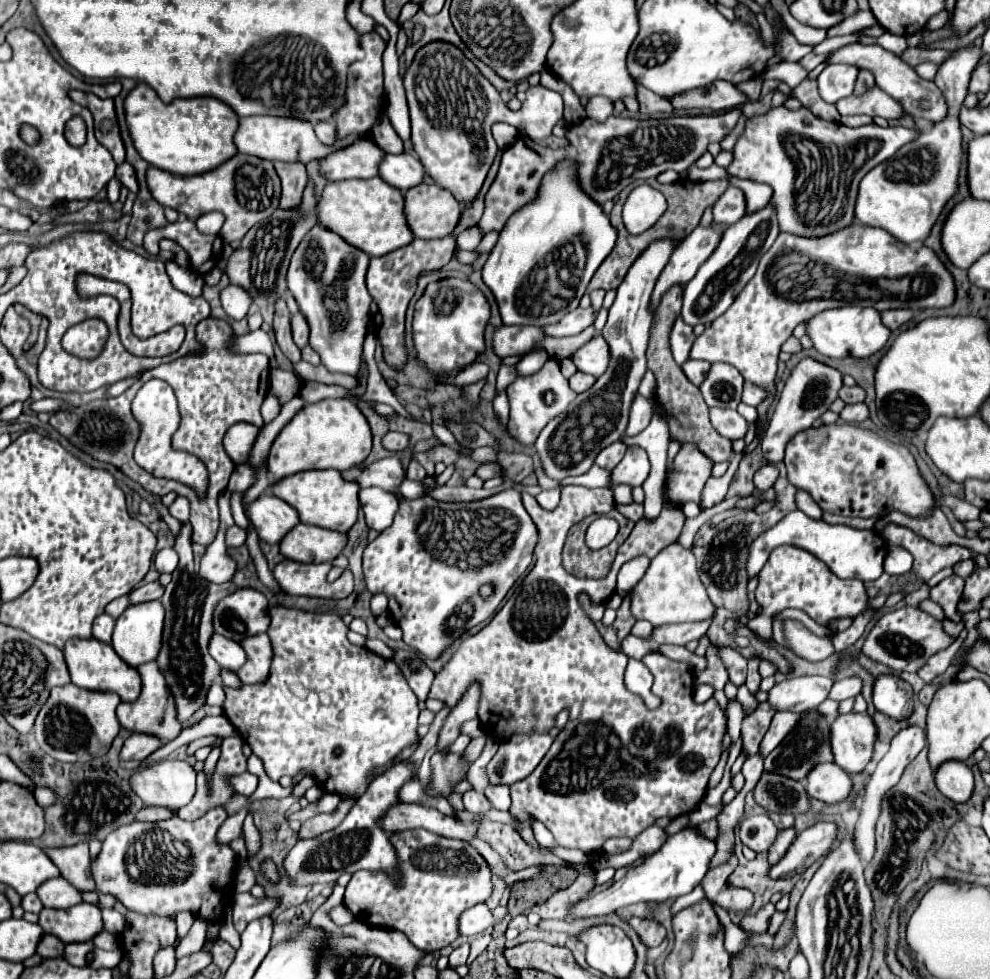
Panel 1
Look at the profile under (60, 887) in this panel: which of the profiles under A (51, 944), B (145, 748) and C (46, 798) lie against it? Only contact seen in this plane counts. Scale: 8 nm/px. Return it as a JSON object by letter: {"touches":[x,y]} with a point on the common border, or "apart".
{"A":"apart","B":"apart","C":"apart"}

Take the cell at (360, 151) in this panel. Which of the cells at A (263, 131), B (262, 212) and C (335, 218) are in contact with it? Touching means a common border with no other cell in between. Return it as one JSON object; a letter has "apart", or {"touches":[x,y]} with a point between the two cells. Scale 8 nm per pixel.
{"A":{"touches":[336,148]},"B":"apart","C":{"touches":[353,178]}}

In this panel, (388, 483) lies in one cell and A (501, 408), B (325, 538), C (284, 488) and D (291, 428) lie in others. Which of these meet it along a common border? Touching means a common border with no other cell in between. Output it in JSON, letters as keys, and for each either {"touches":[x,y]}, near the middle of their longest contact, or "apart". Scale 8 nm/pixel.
{"A":"apart","B":"apart","C":{"touches":[349,481]},"D":{"touches":[351,467]}}

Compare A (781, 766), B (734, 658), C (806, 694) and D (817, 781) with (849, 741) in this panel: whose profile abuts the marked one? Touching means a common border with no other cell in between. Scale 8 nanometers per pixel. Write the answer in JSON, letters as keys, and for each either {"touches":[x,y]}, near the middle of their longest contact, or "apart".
{"A":{"touches":[829,741]},"B":"apart","C":"apart","D":{"touches":[841,768]}}

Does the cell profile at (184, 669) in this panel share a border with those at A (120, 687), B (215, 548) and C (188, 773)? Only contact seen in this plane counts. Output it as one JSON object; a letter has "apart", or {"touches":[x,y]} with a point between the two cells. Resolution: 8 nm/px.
{"A":"apart","B":{"touches":[213,582]},"C":"apart"}

